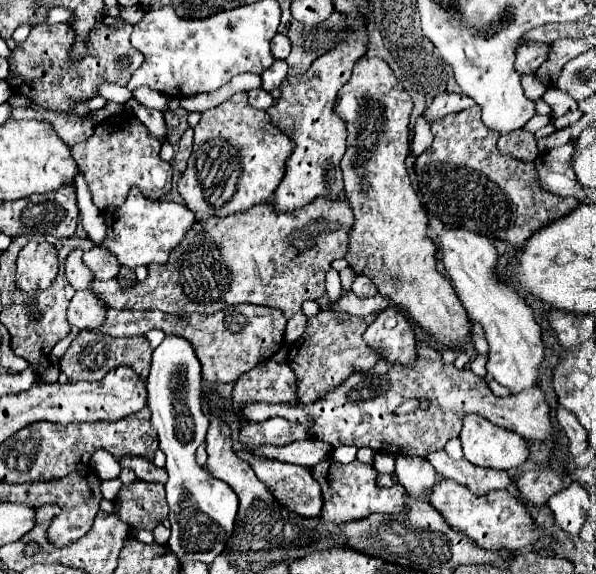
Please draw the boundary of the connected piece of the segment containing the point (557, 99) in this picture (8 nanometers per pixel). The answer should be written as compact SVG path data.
M547 88L547 92L541 98L551 102L551 108L555 114L567 114L577 108L577 102L571 96L563 94L559 88Z

